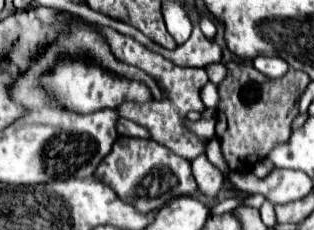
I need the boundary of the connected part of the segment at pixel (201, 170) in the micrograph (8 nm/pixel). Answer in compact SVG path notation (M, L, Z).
M200 154L196 160L192 160L192 174L198 182L198 190L206 196L208 206L212 210L216 204L216 196L218 196L222 182L224 182L222 172L206 158L206 154Z

